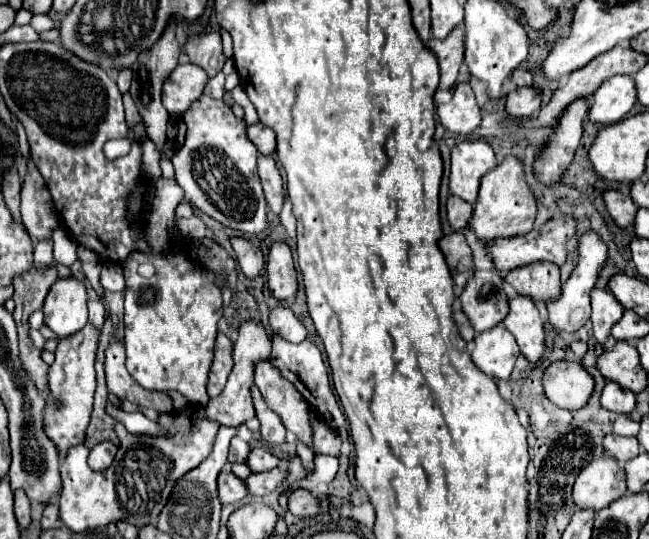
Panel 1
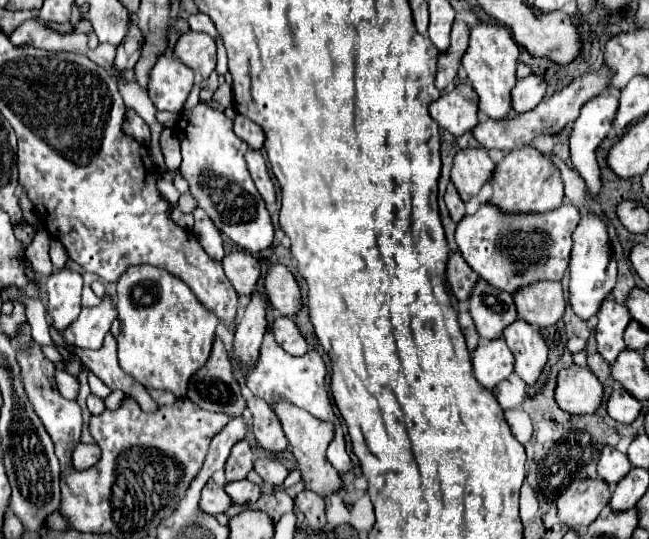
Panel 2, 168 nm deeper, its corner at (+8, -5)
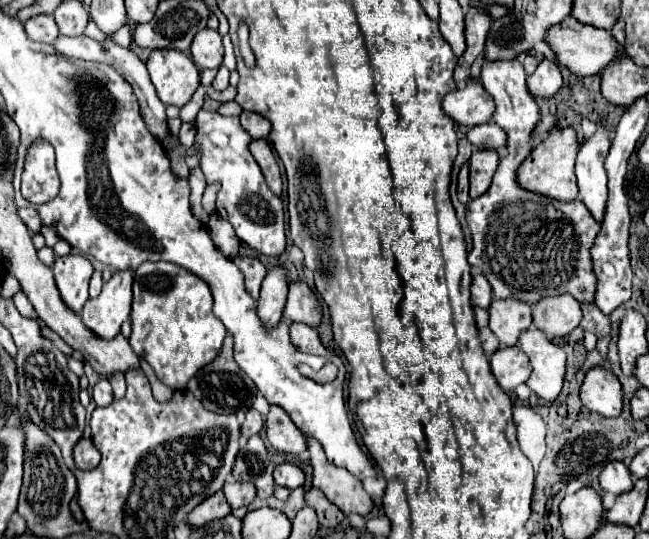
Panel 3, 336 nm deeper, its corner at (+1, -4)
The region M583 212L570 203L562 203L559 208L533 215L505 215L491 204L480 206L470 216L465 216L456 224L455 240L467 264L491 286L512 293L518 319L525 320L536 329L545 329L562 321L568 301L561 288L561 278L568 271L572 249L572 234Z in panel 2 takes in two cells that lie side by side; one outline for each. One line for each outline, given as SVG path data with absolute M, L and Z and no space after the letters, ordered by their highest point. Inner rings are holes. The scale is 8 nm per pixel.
M483 203L477 212L465 216L465 219L456 224L455 240L458 251L461 252L467 264L477 272L480 278L487 280L494 288L514 293L518 288L532 284L536 280L562 280L561 278L569 267L573 243L572 234L581 215L583 212L580 212L571 203L562 203L555 210L533 215L505 215L491 204Z
M536 280L532 284L526 284L512 293L516 306L518 319L525 320L536 329L545 329L562 321L562 316L568 301L565 300L560 281Z

